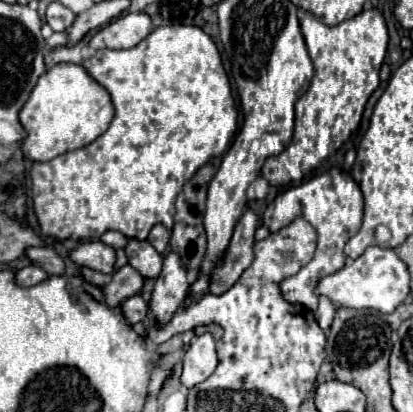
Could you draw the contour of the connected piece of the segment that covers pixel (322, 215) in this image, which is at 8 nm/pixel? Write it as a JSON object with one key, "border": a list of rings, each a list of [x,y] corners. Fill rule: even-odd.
{"border":[[[331,168],[319,176],[313,176],[301,186],[289,188],[283,194],[279,194],[275,202],[267,206],[263,214],[263,226],[269,228],[269,232],[277,232],[279,228],[287,226],[297,216],[303,216],[305,220],[309,220],[313,228],[317,230],[317,252],[307,266],[303,266],[295,276],[289,276],[281,282],[281,294],[287,302],[301,304],[315,312],[317,310],[317,296],[315,296],[317,282],[329,274],[335,274],[337,270],[345,266],[343,246],[349,240],[349,234],[353,236],[357,228],[361,228],[363,196],[361,196],[359,184],[353,180],[349,172],[341,168]]]}

